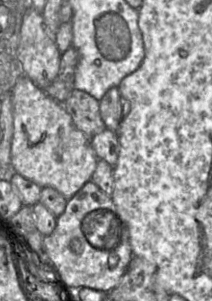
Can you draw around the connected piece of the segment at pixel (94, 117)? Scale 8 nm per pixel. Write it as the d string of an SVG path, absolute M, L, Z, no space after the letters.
M74 89L63 103L76 127L88 138L106 129L100 115L100 102L90 94Z

